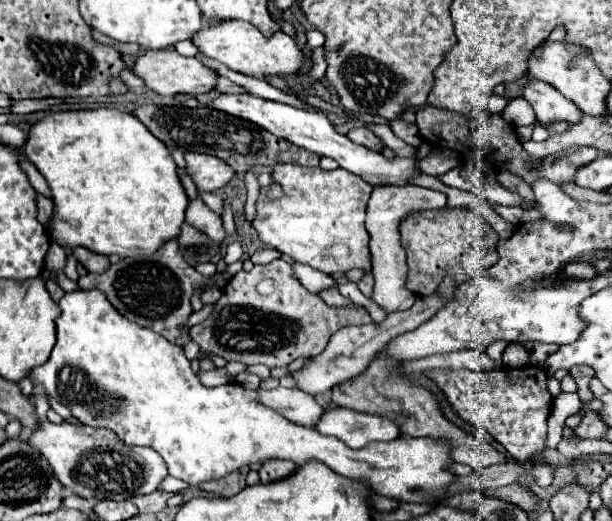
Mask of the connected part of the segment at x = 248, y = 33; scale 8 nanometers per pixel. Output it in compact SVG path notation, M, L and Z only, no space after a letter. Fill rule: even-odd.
M203 20L203 28L193 36L193 42L201 52L205 52L209 58L223 62L227 68L241 72L245 76L263 78L263 80L269 76L279 76L279 78L297 76L305 64L305 56L293 38L289 38L283 32L277 32L271 38L265 38L253 24L243 20L227 20L217 24Z

